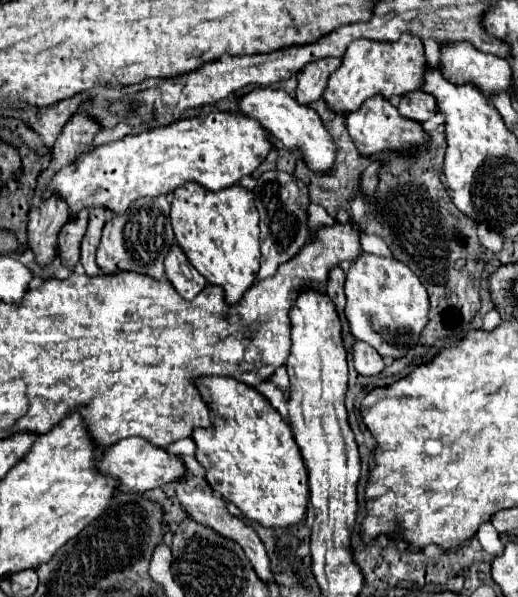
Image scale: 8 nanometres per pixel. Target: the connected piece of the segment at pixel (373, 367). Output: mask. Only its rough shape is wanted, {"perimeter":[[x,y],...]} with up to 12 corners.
{"perimeter":[[356,342],[354,368],[376,376],[384,368],[382,356],[366,342]]}

